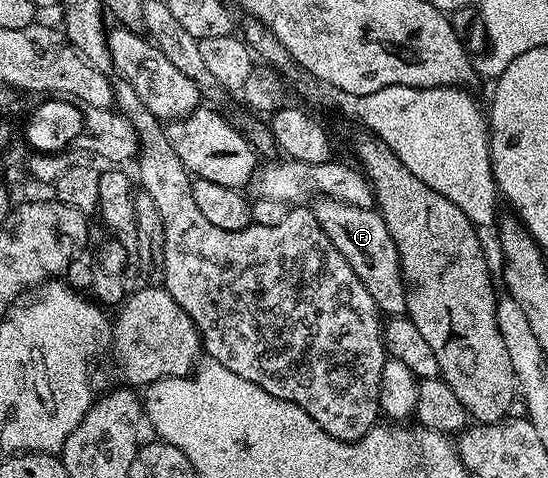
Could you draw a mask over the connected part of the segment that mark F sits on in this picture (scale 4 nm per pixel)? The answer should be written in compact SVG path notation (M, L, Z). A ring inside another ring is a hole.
M330 197L314 200L311 208L319 227L327 231L327 239L335 243L335 251L339 251L339 255L351 263L351 271L359 275L363 287L367 287L382 314L404 314L406 285L401 278L399 251L377 209L360 209Z

